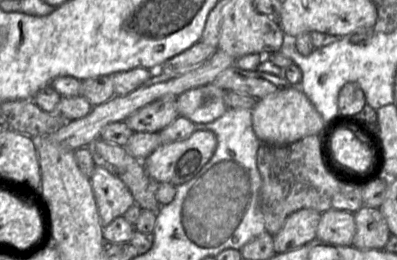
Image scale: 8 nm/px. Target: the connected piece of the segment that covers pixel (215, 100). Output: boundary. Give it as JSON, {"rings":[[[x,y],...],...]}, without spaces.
{"rings":[[[213,84],[185,91],[177,97],[179,116],[184,116],[195,125],[215,121],[228,110],[226,92]]]}

